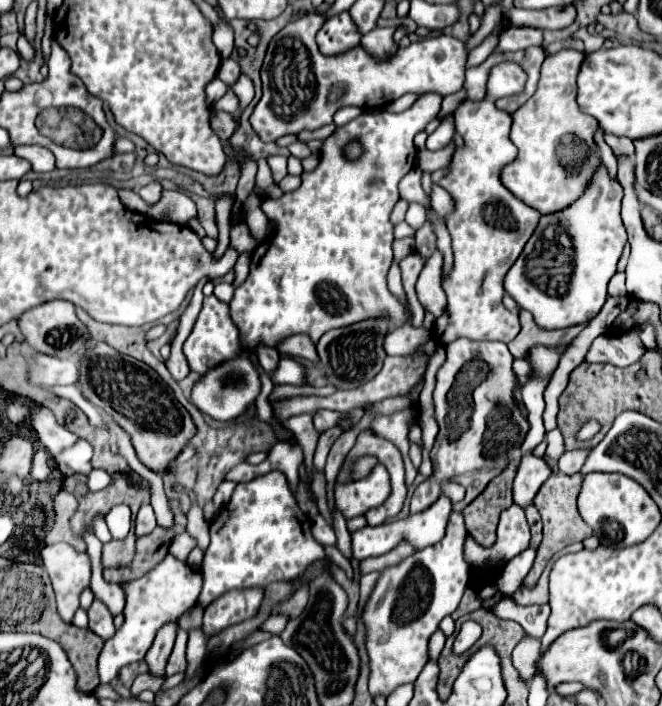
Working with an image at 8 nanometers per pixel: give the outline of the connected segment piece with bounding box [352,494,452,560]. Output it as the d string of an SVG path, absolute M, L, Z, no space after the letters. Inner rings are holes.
M440 494L436 504L432 504L432 508L426 508L424 512L416 512L412 516L406 516L404 520L392 520L392 522L384 522L380 526L368 526L368 528L356 530L352 534L352 554L356 560L364 560L370 556L382 556L386 552L390 552L390 548L396 548L396 544L400 544L400 542L410 542L414 548L424 548L424 546L436 544L444 536L444 528L446 528L450 512L452 512L450 498Z

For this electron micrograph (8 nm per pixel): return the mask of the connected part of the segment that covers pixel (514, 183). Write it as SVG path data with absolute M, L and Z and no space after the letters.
M560 50L556 54L548 54L542 64L536 94L510 114L510 140L518 148L518 156L506 164L500 180L516 198L540 214L552 214L572 204L584 192L600 164L598 146L592 140L594 132L598 130L598 122L580 112L576 104L576 76L582 62L584 52L578 50Z

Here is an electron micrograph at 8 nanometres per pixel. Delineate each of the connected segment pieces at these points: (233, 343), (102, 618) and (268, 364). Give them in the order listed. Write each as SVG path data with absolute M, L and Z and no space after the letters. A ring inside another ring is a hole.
M216 296L204 298L198 320L184 342L184 356L188 360L190 370L196 372L198 376L204 376L204 372L220 366L226 360L234 360L238 354L240 354L240 332L230 318L228 304L220 302Z
M94 600L92 606L88 608L88 626L102 640L108 640L116 632L112 624L112 614L100 600Z
M260 344L260 348L256 350L256 354L258 354L260 366L266 370L266 374L270 374L270 372L276 368L278 360L280 360L278 350L276 350L276 348L268 348L268 346L264 346L264 344Z

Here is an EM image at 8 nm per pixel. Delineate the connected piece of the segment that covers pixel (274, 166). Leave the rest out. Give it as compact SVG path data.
M270 156L268 157L268 164L272 170L272 177L276 184L288 174L286 172L286 156Z

